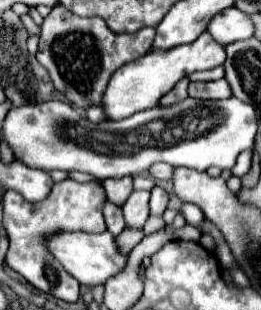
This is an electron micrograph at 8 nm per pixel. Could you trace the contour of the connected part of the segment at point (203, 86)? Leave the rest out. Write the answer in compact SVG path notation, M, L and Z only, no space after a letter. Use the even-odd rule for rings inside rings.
M224 78L214 82L190 82L188 92L190 92L190 98L196 98L196 100L224 100L232 96L232 90Z

